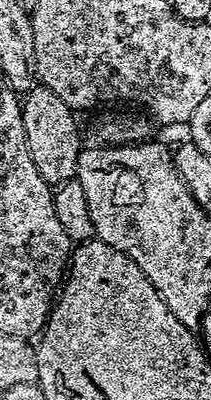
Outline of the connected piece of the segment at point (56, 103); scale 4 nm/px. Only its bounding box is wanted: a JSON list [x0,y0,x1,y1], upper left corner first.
[24,87,82,186]

